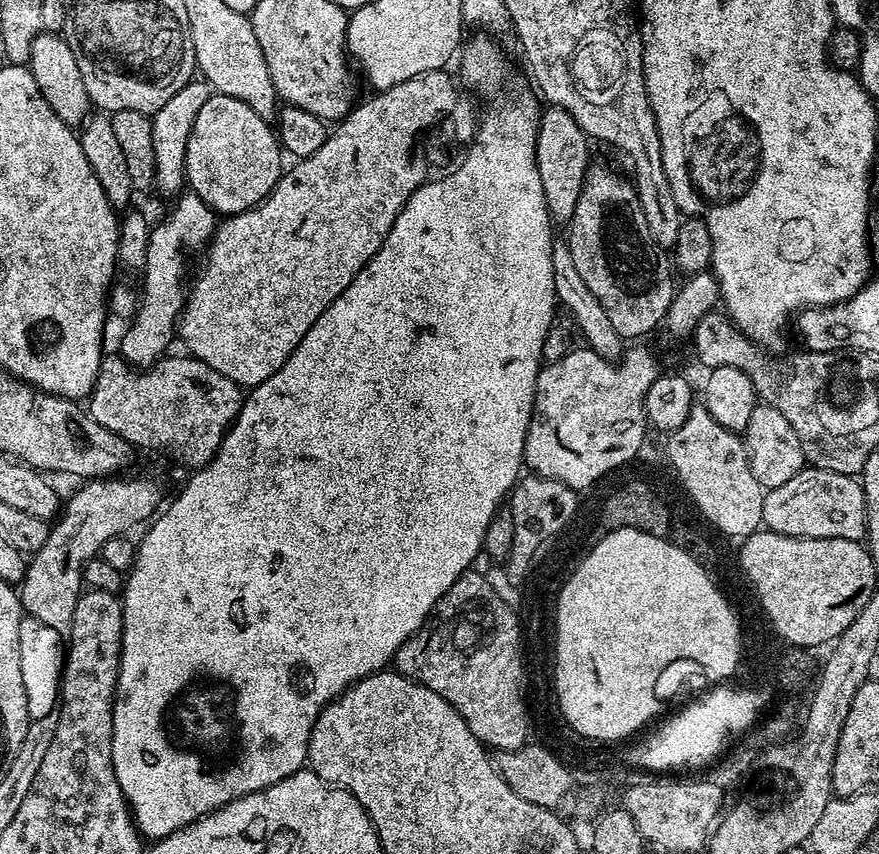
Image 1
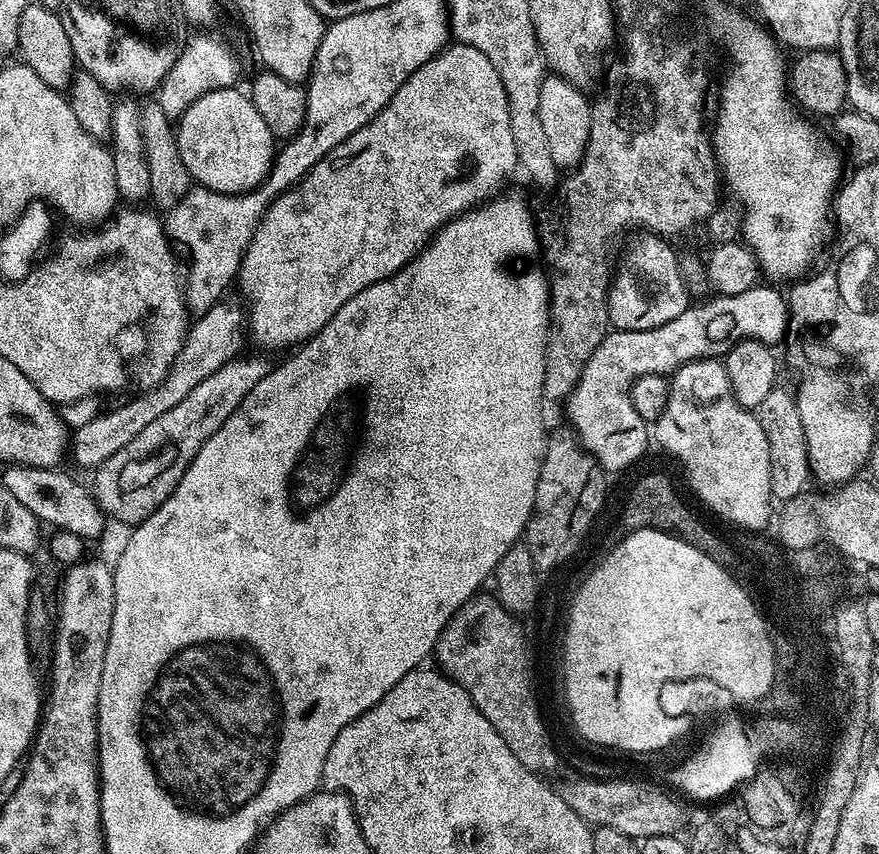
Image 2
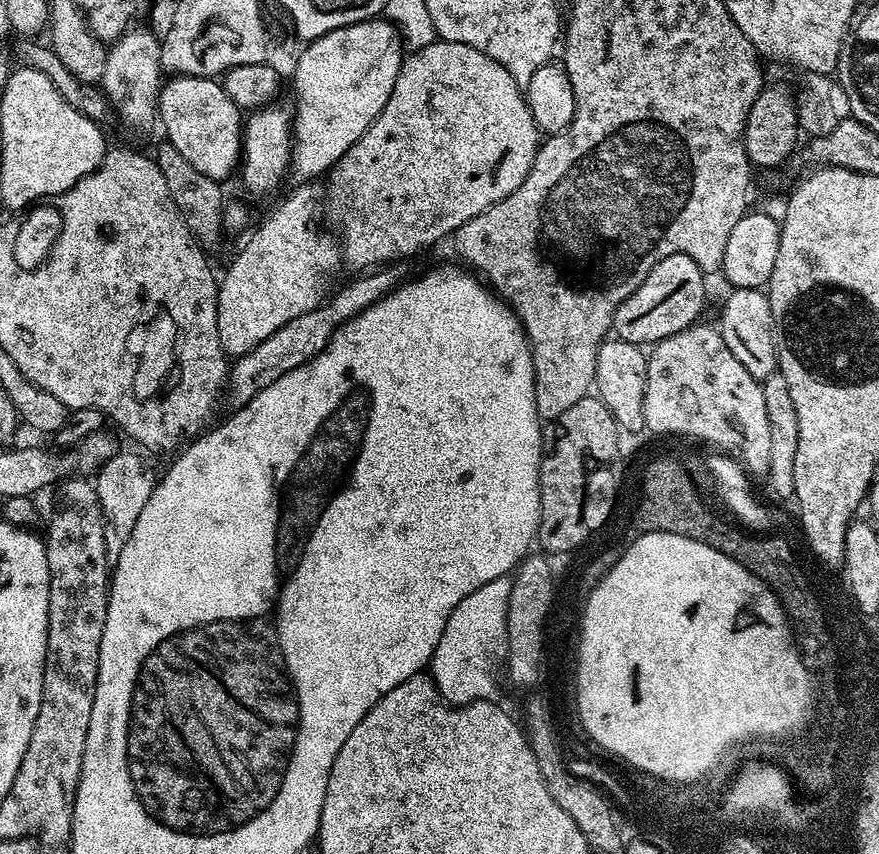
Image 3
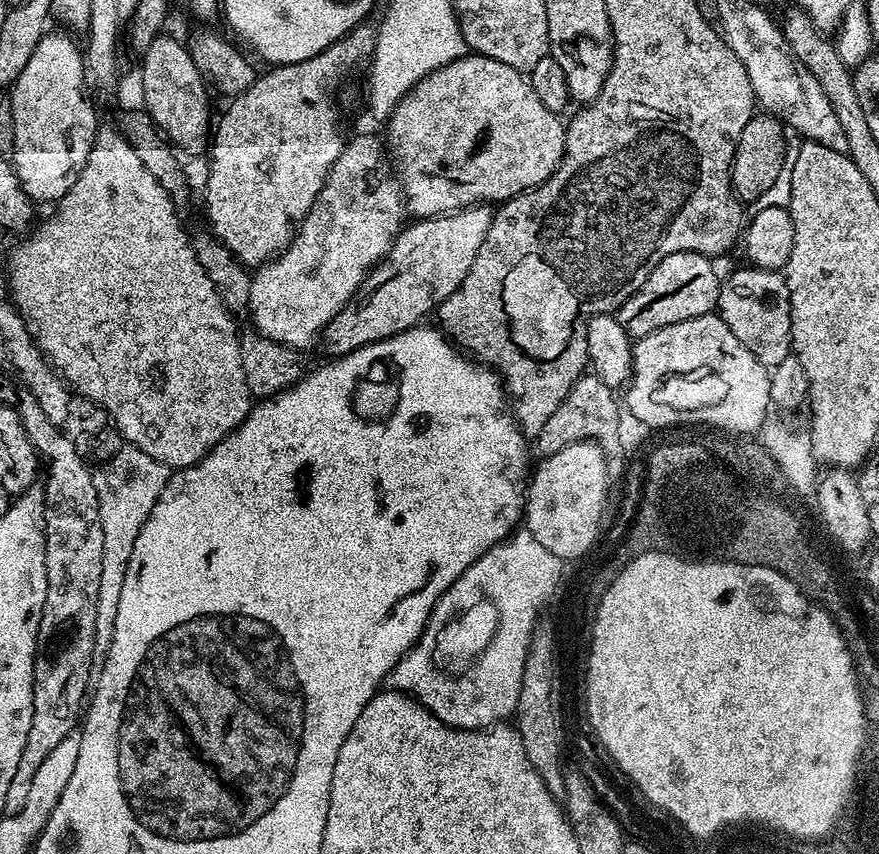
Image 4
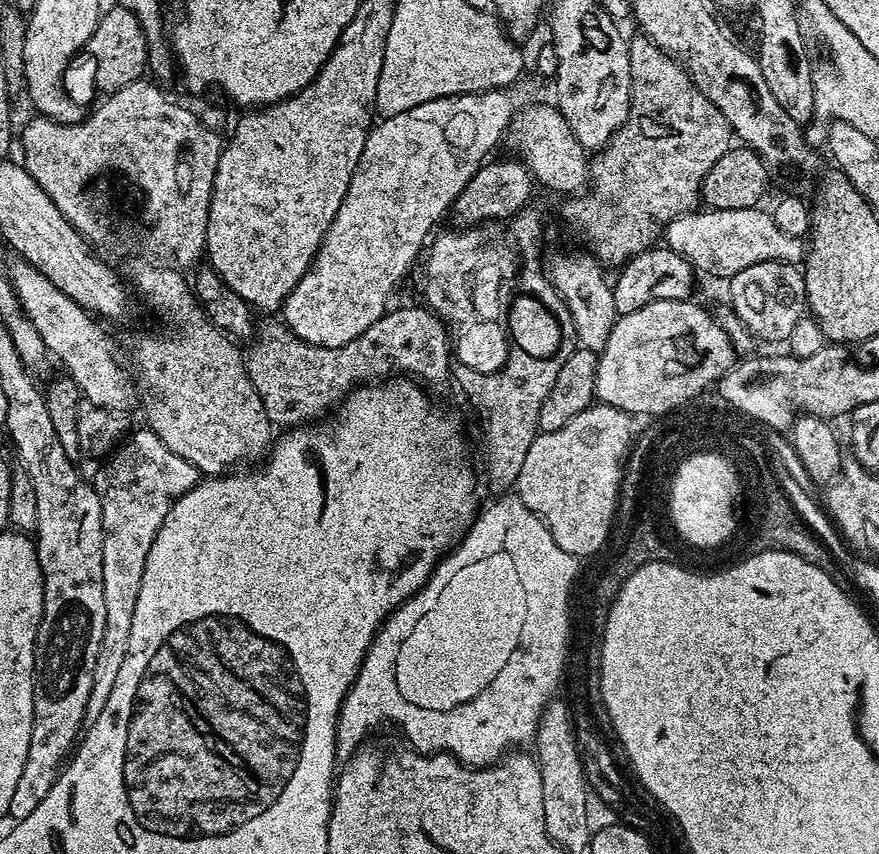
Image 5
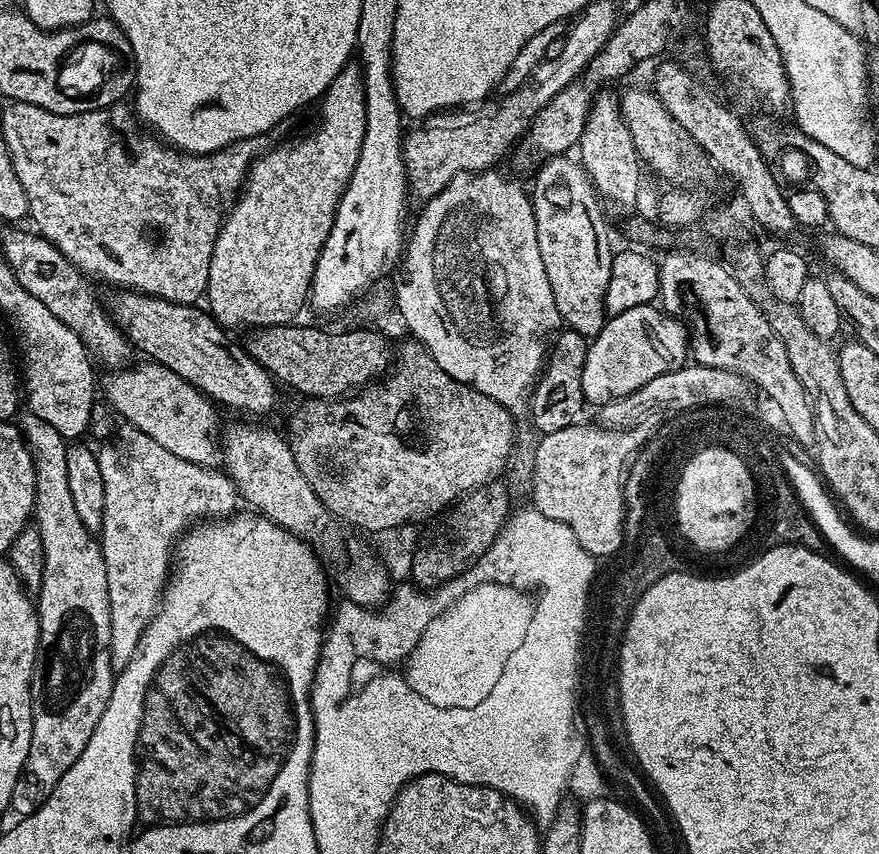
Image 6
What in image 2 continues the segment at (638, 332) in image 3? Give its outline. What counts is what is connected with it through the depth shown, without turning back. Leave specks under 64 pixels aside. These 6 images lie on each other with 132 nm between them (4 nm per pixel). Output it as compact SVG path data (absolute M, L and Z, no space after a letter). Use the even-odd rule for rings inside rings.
M637 235L608 286L608 323L616 330L654 330L662 322L674 322L690 306L688 286L680 273L680 256L667 239Z

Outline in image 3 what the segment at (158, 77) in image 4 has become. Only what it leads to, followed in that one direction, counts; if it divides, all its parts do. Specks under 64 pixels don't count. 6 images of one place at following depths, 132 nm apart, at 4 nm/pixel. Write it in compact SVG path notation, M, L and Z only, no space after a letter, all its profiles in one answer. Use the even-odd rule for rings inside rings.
M173 75L171 78L163 81L160 90L160 106L158 109L158 120L164 124L164 132L167 143L174 146L174 150L178 150L178 154L182 154L182 158L186 158L186 162L190 162L190 166L194 166L194 170L198 170L201 174L206 174L206 178L214 178L215 180L224 182L227 181L228 175L237 171L238 165L242 160L242 110L234 102L230 102L230 94L226 94L223 83L219 79L209 78L206 76L178 76Z

